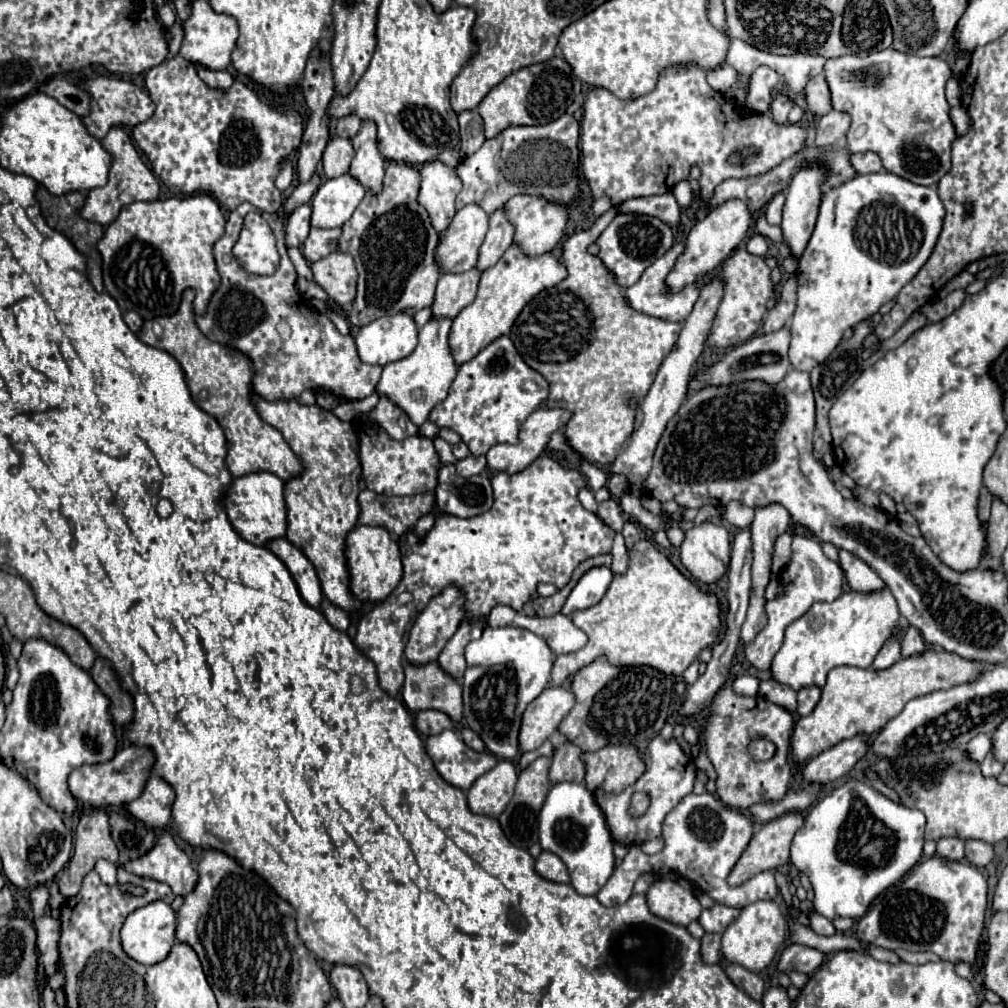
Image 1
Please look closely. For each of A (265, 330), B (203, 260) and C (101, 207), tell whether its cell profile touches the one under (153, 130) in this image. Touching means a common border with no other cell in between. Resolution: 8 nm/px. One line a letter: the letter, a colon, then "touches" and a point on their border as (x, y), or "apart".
A: touches (254, 206)
B: touches (205, 194)
C: touches (135, 143)

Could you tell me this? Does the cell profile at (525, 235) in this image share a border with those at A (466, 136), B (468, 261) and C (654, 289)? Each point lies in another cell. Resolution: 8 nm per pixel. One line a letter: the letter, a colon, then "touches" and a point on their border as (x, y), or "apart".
A: apart
B: apart
C: apart

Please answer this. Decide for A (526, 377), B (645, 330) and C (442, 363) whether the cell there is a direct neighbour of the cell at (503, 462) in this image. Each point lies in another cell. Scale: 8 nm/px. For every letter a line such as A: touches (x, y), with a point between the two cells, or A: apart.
A: touches (519, 434)
B: touches (562, 408)
C: apart

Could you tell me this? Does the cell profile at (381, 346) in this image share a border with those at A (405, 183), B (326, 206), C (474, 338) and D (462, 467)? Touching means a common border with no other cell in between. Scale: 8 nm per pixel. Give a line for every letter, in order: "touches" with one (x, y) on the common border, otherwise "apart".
A: touches (385, 315)
B: apart
C: apart
D: apart

